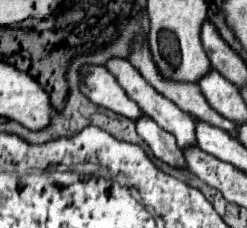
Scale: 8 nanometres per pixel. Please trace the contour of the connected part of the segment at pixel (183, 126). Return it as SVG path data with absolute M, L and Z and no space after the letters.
M114 58L114 60L110 60L110 62L106 64L106 68L114 74L114 78L116 78L116 80L120 82L120 86L126 90L126 94L142 108L142 112L144 112L146 116L150 116L160 128L168 130L168 132L176 138L176 142L178 142L178 146L180 146L182 150L196 146L196 124L194 124L192 116L188 116L186 112L182 112L180 108L176 108L176 104L172 104L168 98L160 96L160 94L140 76L140 72L138 72L128 60Z

